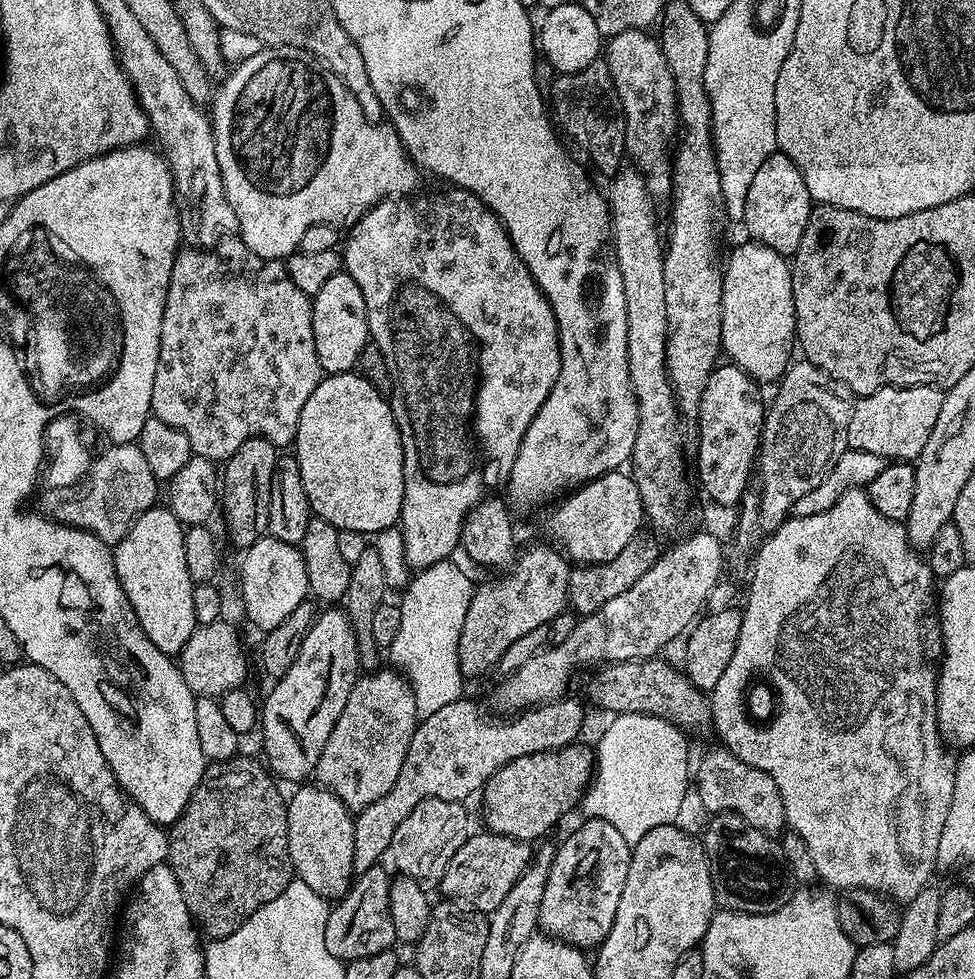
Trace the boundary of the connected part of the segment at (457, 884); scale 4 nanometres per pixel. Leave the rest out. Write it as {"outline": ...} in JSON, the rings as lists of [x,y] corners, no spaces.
{"outline":[[[480,830],[480,833],[469,835],[468,840],[450,858],[450,866],[446,866],[446,874],[442,874],[438,889],[441,897],[467,904],[477,912],[491,914],[510,894],[510,886],[518,882],[521,874],[532,862],[534,848],[529,841],[515,840],[509,836],[497,836],[494,832]]]}

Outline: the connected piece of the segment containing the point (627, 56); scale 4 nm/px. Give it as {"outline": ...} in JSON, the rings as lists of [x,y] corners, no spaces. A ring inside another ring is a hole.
{"outline":[[[626,30],[607,41],[606,63],[610,78],[618,90],[618,98],[622,102],[627,155],[644,175],[648,193],[653,198],[667,197],[672,190],[673,157],[670,149],[681,131],[681,126],[674,78],[659,39],[648,30]]]}

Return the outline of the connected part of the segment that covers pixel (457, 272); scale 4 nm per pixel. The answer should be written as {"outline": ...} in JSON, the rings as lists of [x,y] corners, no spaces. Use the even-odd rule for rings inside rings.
{"outline":[[[453,187],[451,190],[444,190],[441,196],[420,196],[421,194],[409,194],[406,196],[396,196],[375,204],[357,224],[351,225],[347,229],[346,239],[342,244],[342,264],[343,267],[354,278],[354,282],[358,282],[358,290],[362,290],[362,298],[366,302],[366,314],[368,315],[368,335],[371,343],[377,344],[382,350],[382,354],[386,354],[386,362],[390,366],[390,374],[392,375],[392,391],[390,393],[390,403],[392,405],[392,413],[398,422],[398,430],[402,434],[402,446],[404,447],[404,497],[402,498],[402,510],[400,511],[400,519],[398,527],[400,533],[404,536],[405,560],[408,563],[409,569],[423,570],[437,564],[443,560],[449,559],[453,554],[452,551],[457,551],[460,548],[460,535],[462,534],[462,526],[464,519],[470,514],[470,510],[481,500],[485,499],[487,488],[496,488],[505,483],[510,474],[510,470],[514,464],[514,458],[518,458],[518,446],[522,446],[522,438],[526,434],[526,430],[530,426],[530,422],[534,422],[534,418],[538,414],[538,410],[542,410],[542,402],[546,402],[546,398],[550,394],[550,390],[554,386],[554,382],[558,378],[558,370],[560,369],[560,339],[558,338],[558,326],[554,318],[554,310],[550,310],[550,302],[542,294],[542,290],[534,282],[534,278],[530,274],[530,270],[522,262],[522,258],[514,250],[512,239],[508,236],[508,231],[504,228],[504,224],[500,219],[493,214],[490,209],[485,206],[474,193],[467,192],[465,188]]]}

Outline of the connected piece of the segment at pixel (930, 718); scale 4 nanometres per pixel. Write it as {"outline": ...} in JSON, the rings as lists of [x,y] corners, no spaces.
{"outline":[[[855,488],[855,489],[854,489],[854,490],[850,490],[850,491],[849,491],[849,492],[847,492],[847,493],[846,493],[846,494],[842,494],[842,498],[838,498],[838,502],[837,502],[837,503],[836,503],[836,504],[835,504],[835,505],[834,505],[834,506],[830,506],[830,510],[826,510],[826,511],[825,511],[825,512],[819,512],[819,513],[818,513],[818,514],[810,514],[810,515],[809,515],[809,516],[792,516],[792,517],[791,517],[791,518],[789,518],[789,519],[787,519],[787,520],[785,520],[785,521],[784,521],[784,523],[782,523],[782,524],[779,524],[779,525],[778,525],[778,526],[777,526],[777,528],[776,528],[776,529],[775,529],[775,530],[774,530],[774,531],[773,531],[773,532],[772,532],[772,533],[771,533],[771,535],[769,535],[769,536],[772,536],[772,537],[770,537],[770,538],[769,538],[769,540],[768,540],[768,537],[767,537],[767,539],[765,539],[765,540],[764,540],[764,541],[763,541],[763,543],[761,543],[761,544],[760,544],[760,545],[759,545],[759,547],[757,547],[757,548],[756,548],[756,549],[755,549],[755,552],[754,552],[754,557],[755,557],[755,556],[756,556],[756,561],[754,561],[754,562],[753,562],[753,564],[752,564],[752,568],[753,568],[753,572],[752,572],[752,585],[750,585],[750,586],[749,586],[749,588],[748,588],[748,605],[746,605],[746,606],[745,606],[745,605],[743,605],[743,608],[742,608],[742,611],[743,611],[743,613],[744,613],[744,621],[743,621],[743,622],[742,622],[742,630],[741,630],[741,631],[740,631],[740,633],[739,633],[739,634],[738,634],[738,646],[734,646],[734,654],[733,654],[733,655],[732,655],[732,657],[731,657],[731,658],[730,658],[730,666],[726,666],[726,670],[725,670],[725,672],[723,672],[723,673],[722,673],[722,678],[718,678],[718,686],[714,686],[714,687],[713,687],[713,688],[712,688],[712,690],[711,690],[711,693],[710,693],[710,703],[711,703],[711,705],[712,705],[712,722],[711,722],[711,727],[712,727],[712,728],[713,728],[713,729],[715,729],[715,728],[716,728],[716,732],[717,732],[717,734],[718,734],[718,735],[720,735],[720,736],[721,736],[721,738],[722,738],[722,739],[724,739],[724,740],[721,740],[721,741],[722,741],[722,744],[723,744],[723,747],[725,747],[725,748],[727,748],[727,749],[728,749],[728,751],[729,751],[729,752],[732,752],[732,753],[733,753],[733,754],[735,754],[735,755],[736,755],[736,757],[737,757],[737,758],[738,758],[738,759],[740,759],[740,760],[741,760],[741,761],[742,761],[742,762],[746,762],[746,763],[747,763],[747,764],[749,764],[749,765],[750,765],[750,766],[754,766],[754,767],[755,767],[755,768],[757,768],[757,769],[758,769],[758,770],[762,770],[762,771],[763,771],[763,772],[765,772],[765,773],[766,773],[766,774],[770,774],[770,778],[774,778],[774,786],[778,786],[778,790],[779,790],[779,791],[780,791],[780,793],[781,793],[781,794],[782,794],[782,806],[783,806],[783,807],[784,807],[784,819],[785,819],[785,821],[786,821],[786,824],[787,824],[787,827],[788,827],[788,828],[789,828],[789,829],[791,829],[791,831],[793,831],[793,832],[797,832],[797,833],[798,833],[798,834],[799,834],[799,835],[800,835],[800,837],[801,837],[801,838],[802,838],[802,842],[806,842],[806,847],[808,847],[808,849],[809,849],[809,850],[810,850],[810,855],[811,855],[811,856],[813,856],[813,857],[814,857],[814,866],[815,866],[815,867],[816,867],[816,875],[817,875],[817,877],[819,877],[819,879],[820,879],[820,880],[821,880],[821,881],[823,881],[823,880],[825,880],[825,882],[826,882],[826,883],[828,883],[828,884],[837,884],[837,886],[838,886],[838,887],[837,887],[837,889],[840,889],[840,890],[843,890],[843,889],[846,889],[846,888],[869,888],[869,889],[870,889],[870,891],[872,891],[872,892],[879,892],[879,893],[881,893],[881,894],[887,894],[887,895],[888,895],[888,896],[889,896],[889,897],[891,897],[891,899],[892,899],[892,900],[893,900],[893,901],[896,901],[896,902],[907,902],[907,901],[909,901],[909,900],[913,900],[913,898],[915,898],[915,897],[916,897],[916,896],[917,896],[917,895],[918,895],[918,894],[919,894],[919,893],[920,893],[920,892],[921,892],[921,891],[922,891],[922,889],[924,889],[924,888],[926,888],[926,887],[929,887],[929,884],[930,884],[930,881],[931,881],[931,880],[928,880],[928,879],[930,879],[930,878],[931,878],[931,876],[932,876],[932,871],[934,871],[934,870],[935,870],[935,871],[937,871],[937,868],[938,868],[938,865],[937,865],[937,863],[936,863],[936,859],[937,859],[937,858],[938,858],[938,838],[942,838],[942,826],[946,826],[946,814],[950,814],[950,802],[951,802],[951,801],[952,801],[952,799],[953,799],[953,798],[954,798],[954,778],[955,778],[955,777],[956,777],[956,765],[957,765],[957,763],[958,763],[958,760],[957,760],[957,757],[956,757],[956,756],[955,756],[955,755],[954,755],[954,756],[953,756],[953,757],[952,757],[952,756],[951,756],[951,754],[952,754],[952,755],[953,755],[953,753],[952,753],[952,752],[951,752],[951,751],[948,751],[948,750],[946,750],[946,745],[945,745],[945,742],[944,742],[944,740],[943,740],[943,738],[942,738],[942,737],[941,737],[941,736],[940,736],[940,727],[939,727],[939,726],[938,726],[938,714],[937,714],[937,713],[936,713],[936,677],[937,677],[937,675],[938,675],[938,668],[937,668],[937,665],[939,665],[939,663],[940,663],[940,661],[941,661],[941,659],[942,659],[942,657],[943,657],[943,654],[944,654],[944,635],[943,635],[943,634],[942,634],[942,630],[941,630],[941,629],[940,629],[940,618],[939,618],[939,615],[938,615],[938,604],[937,604],[937,600],[938,600],[938,584],[937,584],[937,581],[936,581],[936,580],[935,580],[935,579],[934,579],[934,577],[933,577],[933,574],[932,574],[932,571],[931,571],[931,570],[930,570],[930,566],[929,566],[929,565],[928,565],[928,561],[927,561],[927,559],[925,559],[925,557],[924,557],[924,556],[923,556],[923,555],[920,555],[920,554],[918,554],[918,552],[917,552],[917,549],[915,549],[915,548],[913,548],[913,547],[912,547],[912,544],[911,544],[911,542],[910,542],[910,541],[908,541],[908,530],[907,530],[907,527],[905,527],[905,525],[904,525],[904,524],[903,524],[903,523],[901,523],[901,521],[899,521],[899,520],[891,520],[891,519],[890,519],[890,518],[886,518],[886,517],[885,517],[885,516],[883,516],[883,515],[882,515],[882,514],[878,514],[878,510],[874,510],[874,506],[873,506],[873,505],[872,505],[872,503],[871,503],[871,502],[870,502],[870,498],[869,498],[869,497],[868,497],[868,494],[867,494],[867,491],[865,491],[865,489],[863,489],[863,488]]]}

